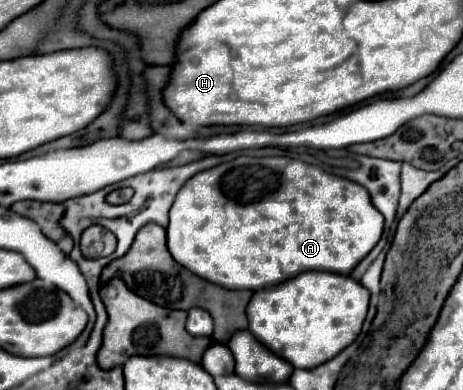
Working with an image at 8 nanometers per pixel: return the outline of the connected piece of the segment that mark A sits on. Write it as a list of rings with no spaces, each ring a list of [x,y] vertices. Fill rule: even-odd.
[[[238,156],[232,162],[192,176],[180,188],[170,208],[166,240],[174,260],[196,276],[230,290],[260,290],[306,270],[350,274],[352,268],[376,246],[382,228],[384,216],[374,208],[370,194],[360,184],[288,156]]]

